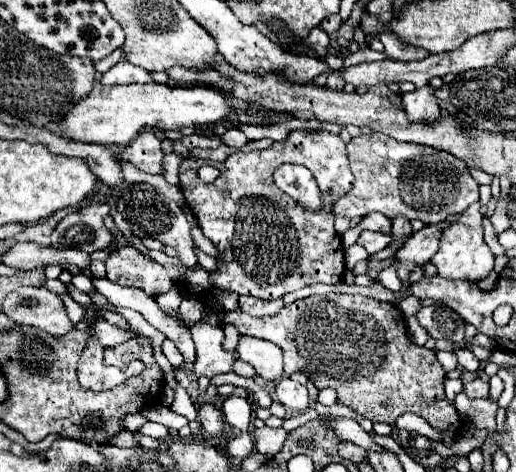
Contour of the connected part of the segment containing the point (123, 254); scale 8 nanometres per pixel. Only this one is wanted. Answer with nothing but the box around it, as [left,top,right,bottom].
[107,246,181,296]

